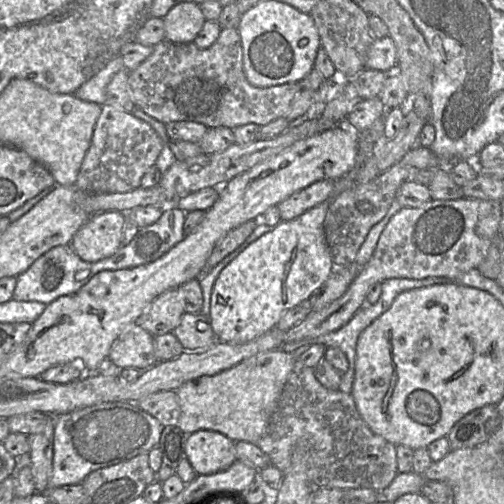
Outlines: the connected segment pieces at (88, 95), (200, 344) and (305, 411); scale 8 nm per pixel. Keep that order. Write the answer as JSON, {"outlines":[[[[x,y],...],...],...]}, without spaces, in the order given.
{"outlines":[[[[121,56],[110,60],[97,74],[81,85],[73,95],[80,100],[103,106],[106,104],[106,90],[112,77],[123,69]]],[[[184,313],[179,325],[172,331],[184,350],[205,349],[217,341],[210,317],[202,313]]],[[[297,360],[284,385],[268,428],[257,445],[269,456],[272,465],[285,472],[290,467],[292,449],[299,439],[309,440],[311,443],[306,474],[310,482],[320,487],[370,488],[382,491],[398,474],[397,445],[369,428],[357,410],[352,394],[324,387],[316,379],[314,368],[307,367]]]]}

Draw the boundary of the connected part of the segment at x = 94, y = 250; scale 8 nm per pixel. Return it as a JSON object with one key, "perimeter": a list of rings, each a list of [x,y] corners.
{"perimeter":[[[104,211],[91,215],[74,234],[71,248],[85,262],[97,262],[113,255],[122,246],[126,213]]]}

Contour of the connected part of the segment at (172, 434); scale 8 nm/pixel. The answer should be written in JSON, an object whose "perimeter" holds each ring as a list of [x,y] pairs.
{"perimeter":[[[177,425],[165,426],[158,444],[162,453],[162,464],[157,472],[157,480],[164,482],[176,474],[180,461],[185,456],[185,445],[189,434]]]}

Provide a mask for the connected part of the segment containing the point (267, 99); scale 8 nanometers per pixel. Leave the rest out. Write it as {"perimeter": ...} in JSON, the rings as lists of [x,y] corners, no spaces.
{"perimeter":[[[235,28],[222,29],[215,43],[209,48],[204,50],[197,48],[194,43],[173,44],[164,40],[161,43],[154,46],[151,55],[148,58],[146,58],[135,70],[129,73],[128,77],[129,94],[135,107],[140,108],[145,114],[165,125],[170,122],[186,121],[186,122],[195,122],[203,124],[207,128],[225,127],[233,129],[235,127],[246,124],[255,124],[258,126],[264,126],[276,119],[285,118],[290,111],[291,102],[293,98],[298,92],[302,90],[301,85],[299,83],[288,83],[268,88],[255,87],[251,85],[246,79],[243,70],[242,58],[243,58],[243,52],[241,46],[241,39],[237,29]]]}

